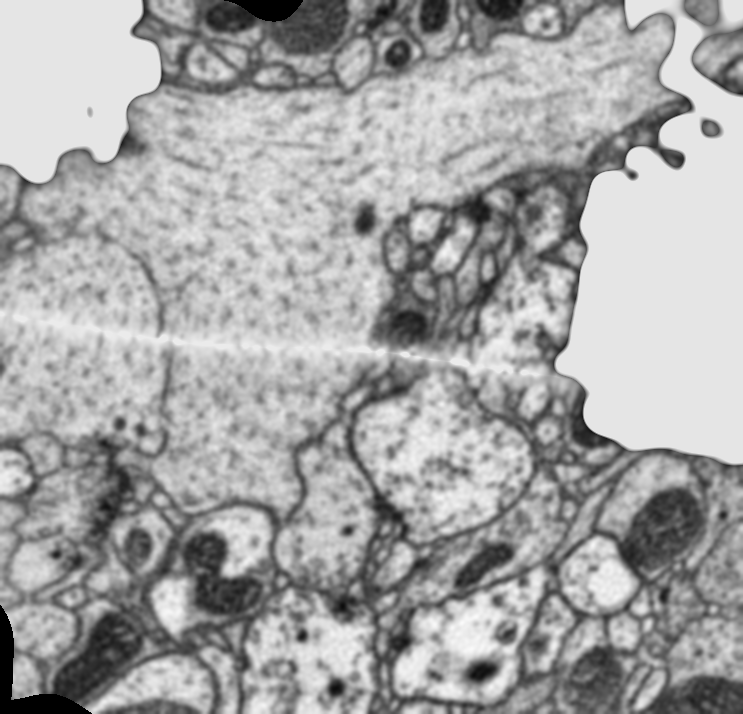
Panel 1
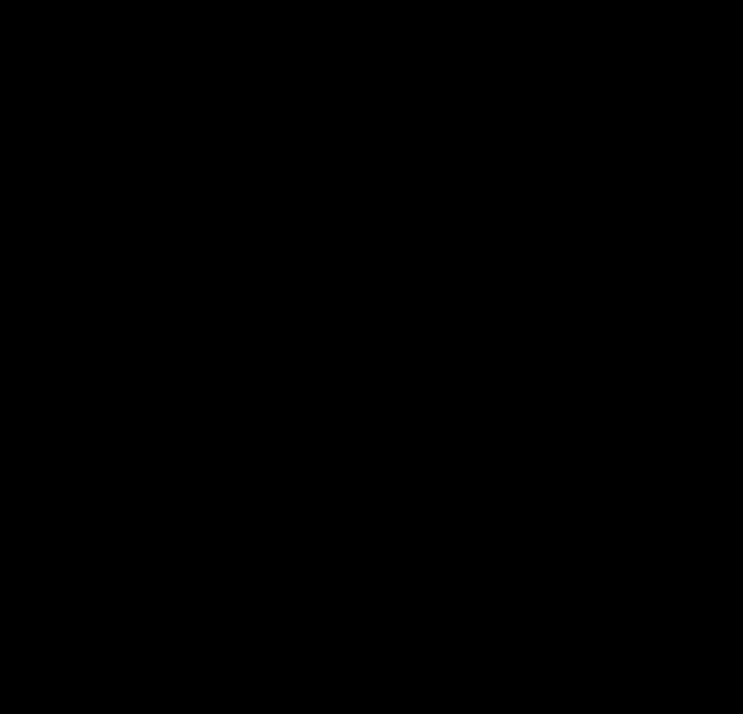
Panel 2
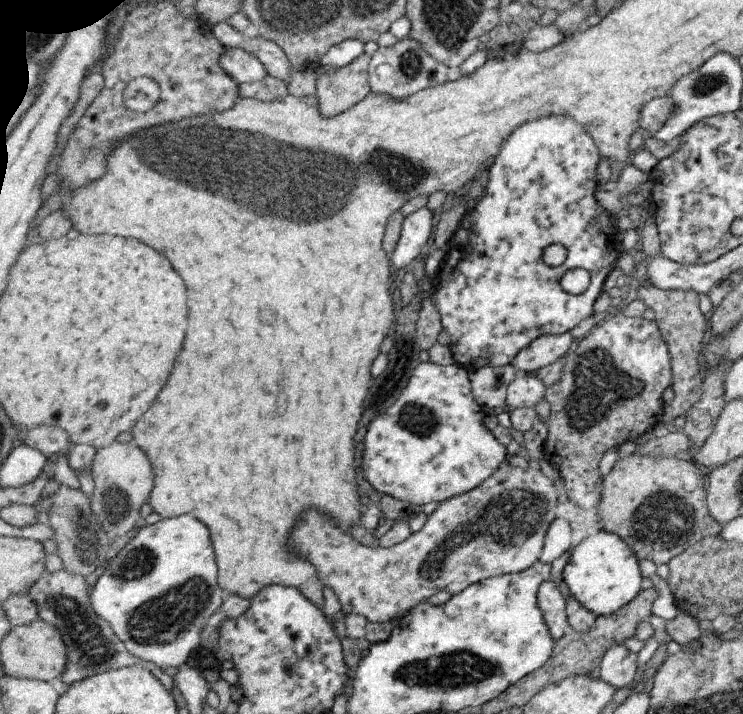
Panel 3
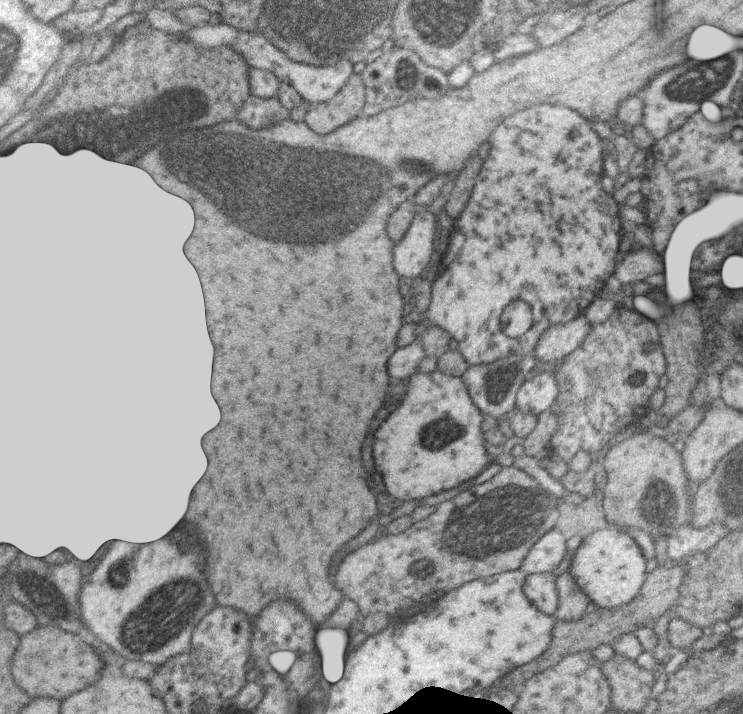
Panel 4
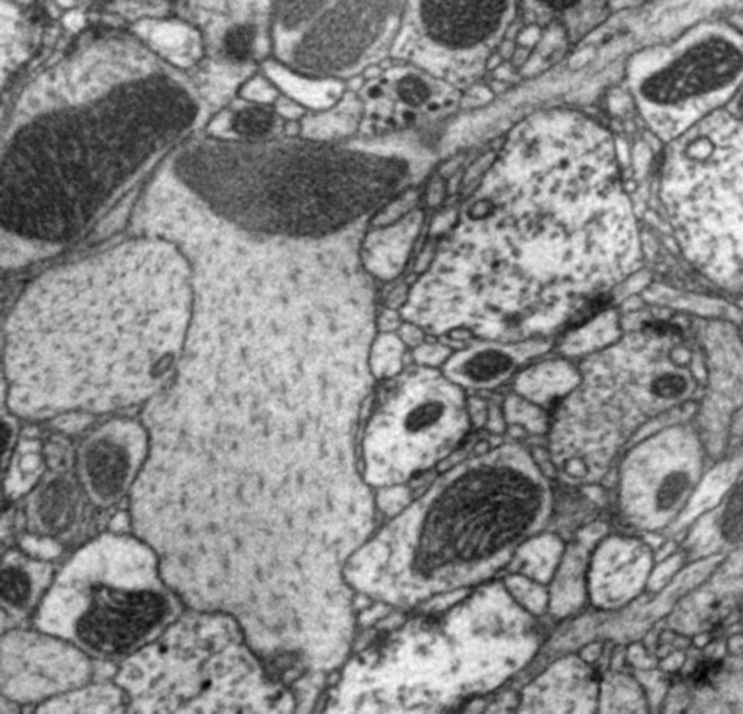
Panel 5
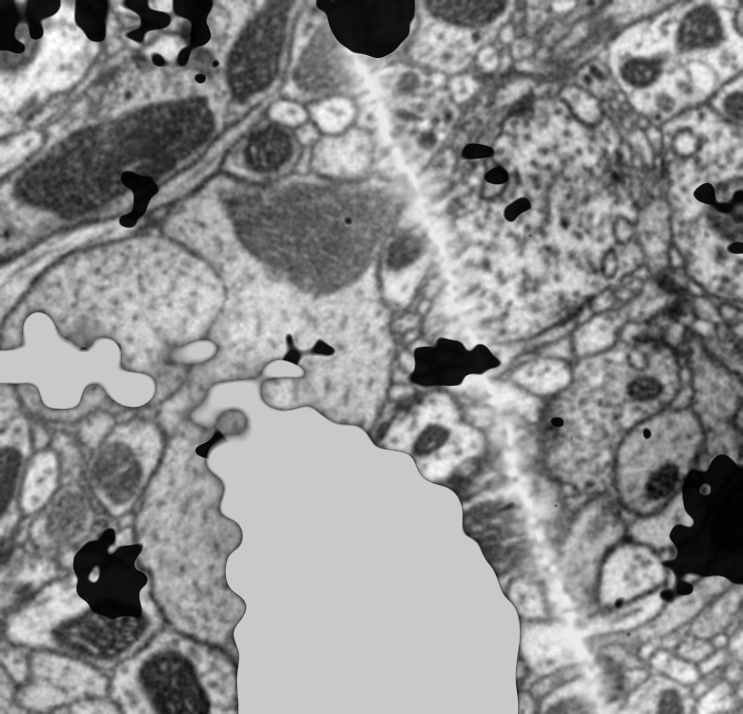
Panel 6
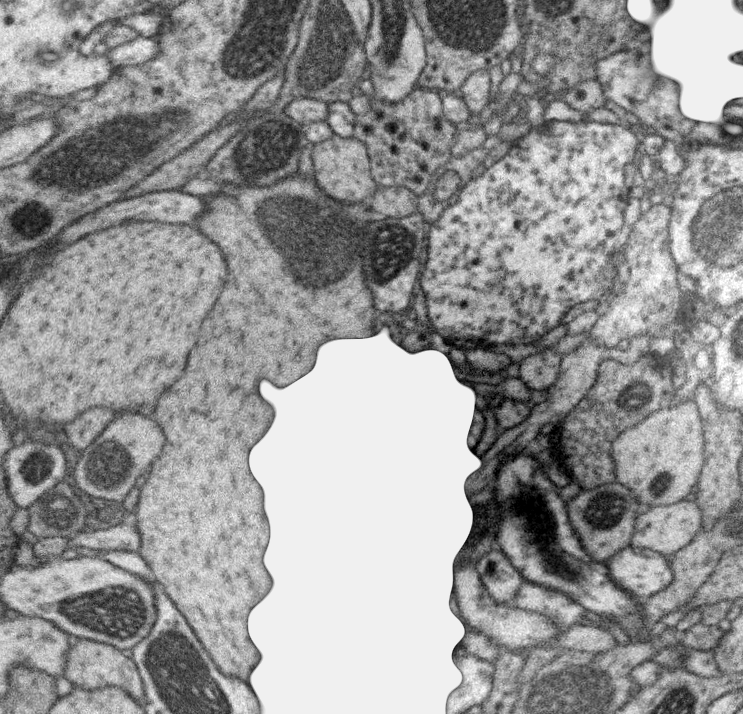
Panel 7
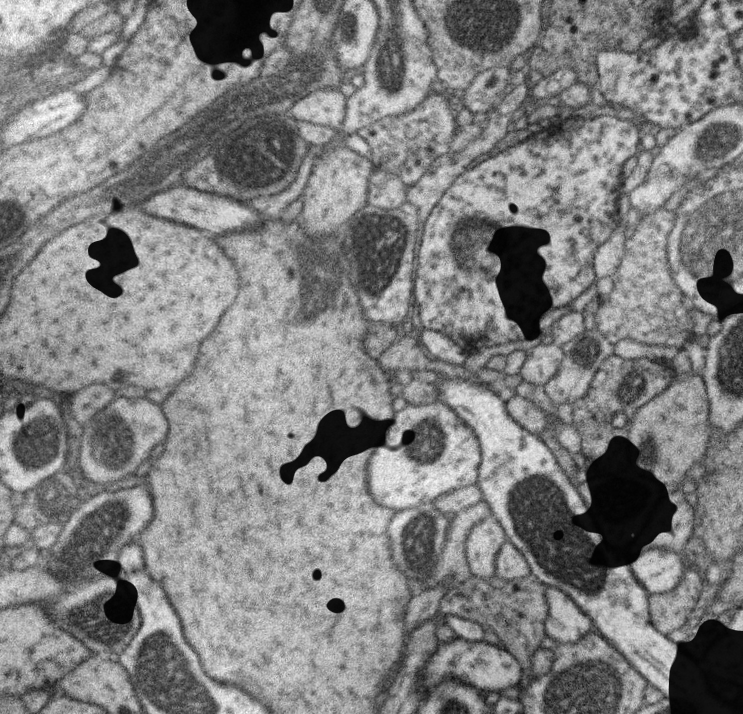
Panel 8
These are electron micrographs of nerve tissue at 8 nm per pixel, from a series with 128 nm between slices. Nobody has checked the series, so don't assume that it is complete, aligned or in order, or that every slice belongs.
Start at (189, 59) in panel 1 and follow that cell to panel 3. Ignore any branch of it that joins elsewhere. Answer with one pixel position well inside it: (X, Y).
(246, 68)

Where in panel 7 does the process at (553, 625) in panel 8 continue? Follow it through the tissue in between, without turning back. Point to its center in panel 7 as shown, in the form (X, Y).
(567, 614)

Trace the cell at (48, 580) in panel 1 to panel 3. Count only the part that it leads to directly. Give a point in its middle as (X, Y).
(16, 564)

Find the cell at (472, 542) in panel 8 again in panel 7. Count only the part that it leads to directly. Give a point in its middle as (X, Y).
(521, 631)

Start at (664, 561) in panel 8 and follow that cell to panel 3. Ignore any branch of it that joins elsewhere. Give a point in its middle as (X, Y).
(602, 573)

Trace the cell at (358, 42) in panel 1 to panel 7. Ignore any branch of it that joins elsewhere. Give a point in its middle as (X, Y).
(342, 167)

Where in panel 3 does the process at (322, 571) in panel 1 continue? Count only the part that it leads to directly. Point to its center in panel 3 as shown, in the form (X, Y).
(500, 529)

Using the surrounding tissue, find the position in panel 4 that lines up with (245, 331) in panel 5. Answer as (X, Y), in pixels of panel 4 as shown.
(259, 336)

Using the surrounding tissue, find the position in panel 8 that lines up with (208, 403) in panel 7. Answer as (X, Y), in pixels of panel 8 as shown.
(212, 405)

